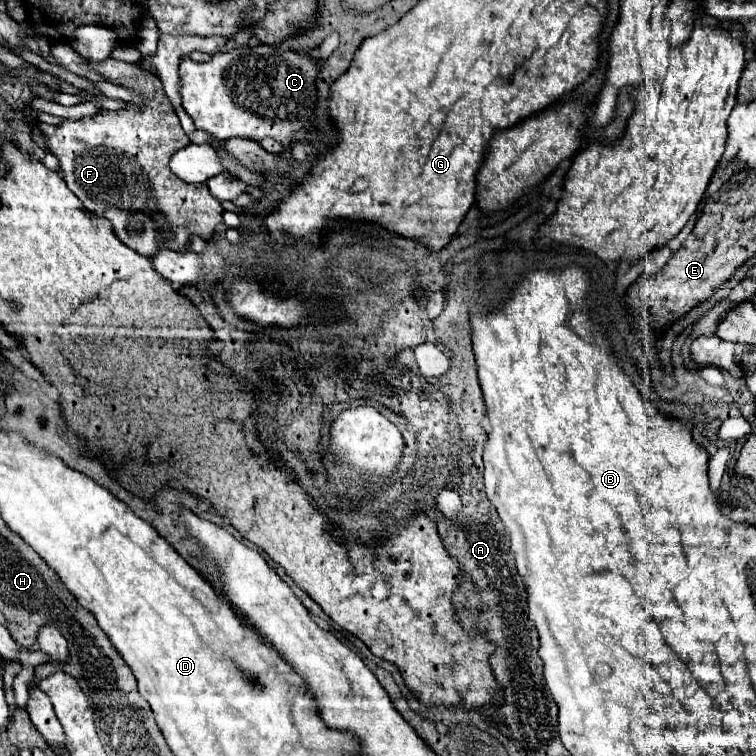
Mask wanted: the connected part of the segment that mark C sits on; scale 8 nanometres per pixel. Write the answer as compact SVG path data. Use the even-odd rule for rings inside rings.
M243 45L237 49L231 49L227 53L215 55L207 63L195 63L191 59L181 61L179 65L179 93L183 101L183 109L193 119L197 129L203 129L205 133L213 133L219 139L231 139L231 137L247 137L253 141L261 141L263 137L273 137L281 141L287 149L291 149L291 139L295 135L305 137L309 133L307 125L311 123L313 107L317 101L317 89L315 89L315 77L319 73L321 65L311 55L305 57L295 51L279 51L277 47L269 45Z

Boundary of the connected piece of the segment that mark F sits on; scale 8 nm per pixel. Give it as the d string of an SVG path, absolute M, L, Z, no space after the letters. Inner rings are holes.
M107 59L103 63L91 63L95 71L99 71L107 81L117 83L127 89L141 91L147 99L145 107L131 105L127 111L101 111L95 117L87 117L81 121L63 121L61 127L55 129L55 135L47 137L45 141L51 149L51 153L59 159L61 169L65 173L67 187L81 199L83 207L99 217L105 217L111 221L111 227L115 235L133 251L137 251L143 257L155 257L161 249L171 251L183 251L189 247L191 235L197 235L201 239L209 239L215 229L219 227L223 207L215 197L207 191L207 185L189 185L181 181L173 171L169 171L171 157L185 147L187 135L171 107L167 103L167 95L163 95L163 85L159 83L159 77L117 59ZM129 205L143 205L141 209L135 207L133 211Z

